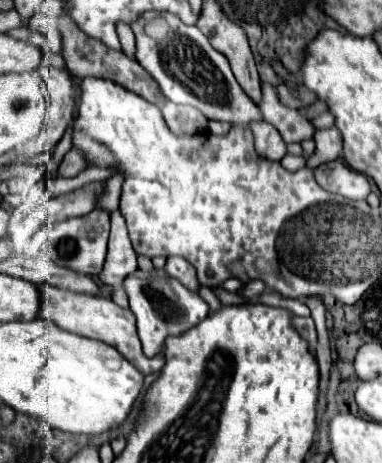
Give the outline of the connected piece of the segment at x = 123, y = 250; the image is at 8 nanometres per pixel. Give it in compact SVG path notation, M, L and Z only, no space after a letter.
M117 211L111 213L111 237L109 237L109 251L103 265L103 271L99 273L101 283L119 287L125 275L129 275L133 269L137 269L137 257L133 251L133 245L127 235L125 219Z

